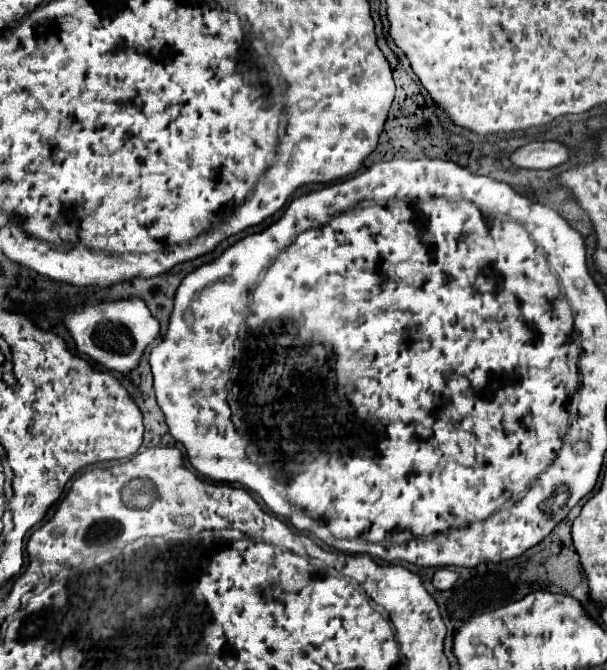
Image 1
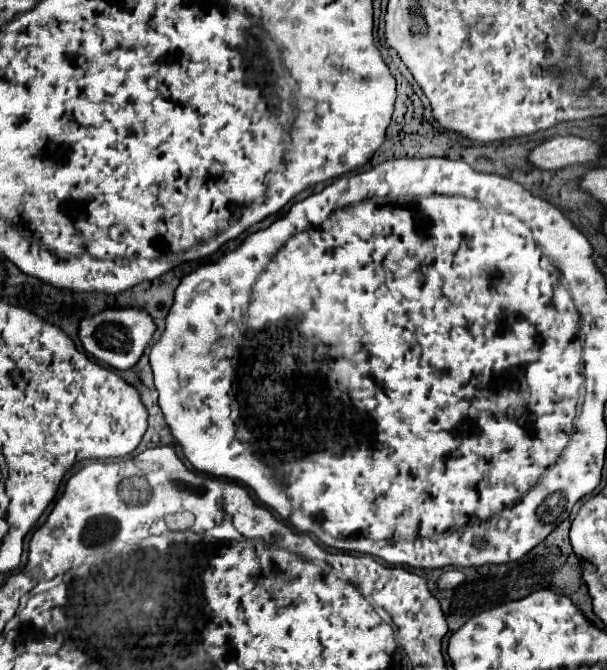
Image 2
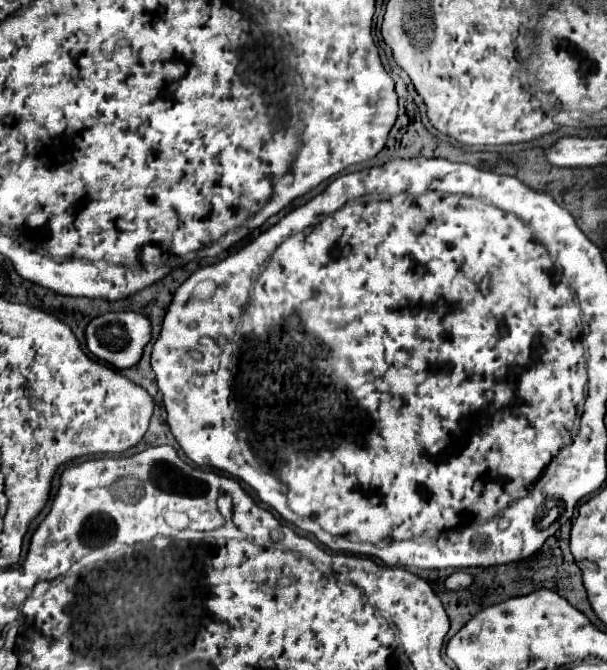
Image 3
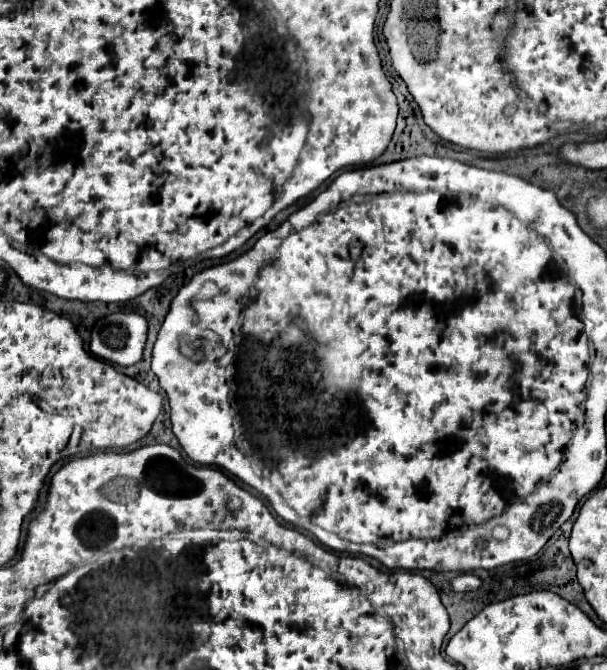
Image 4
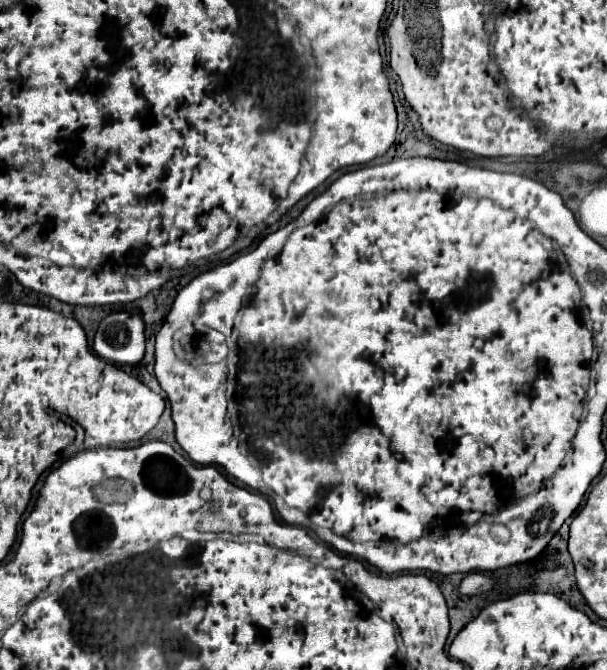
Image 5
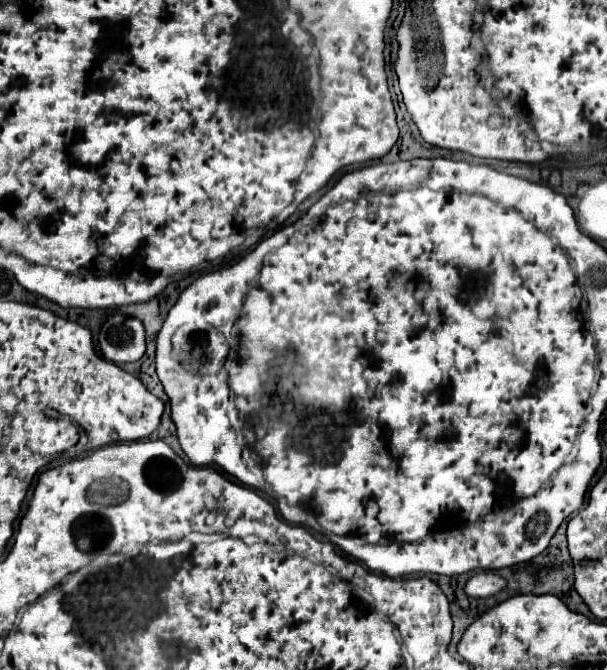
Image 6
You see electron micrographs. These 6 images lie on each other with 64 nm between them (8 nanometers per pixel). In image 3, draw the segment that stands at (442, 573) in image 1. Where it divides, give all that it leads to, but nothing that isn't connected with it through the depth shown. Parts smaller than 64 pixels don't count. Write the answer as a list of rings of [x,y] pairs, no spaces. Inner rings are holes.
[[[454,572],[444,580],[444,586],[448,590],[456,590],[456,588],[466,588],[472,584],[472,576],[468,572]]]

